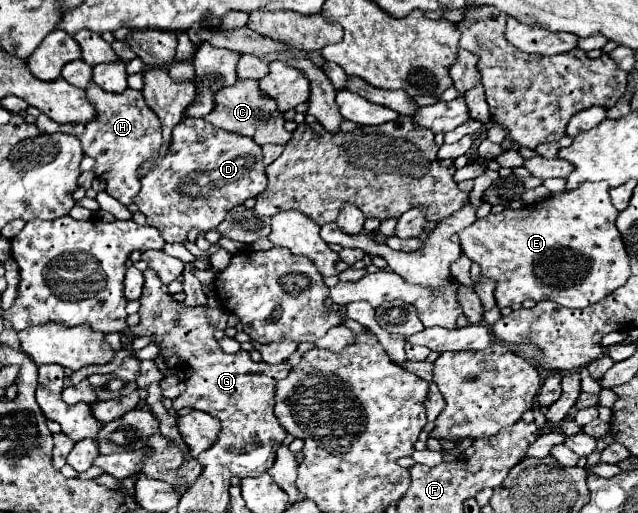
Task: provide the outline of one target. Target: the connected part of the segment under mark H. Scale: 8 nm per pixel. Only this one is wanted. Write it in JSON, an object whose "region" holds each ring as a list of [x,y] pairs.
{"region":[[[91,81],[91,85],[87,85],[87,99],[91,99],[91,105],[95,105],[95,121],[89,121],[87,125],[59,125],[41,113],[37,117],[37,127],[43,133],[75,135],[81,141],[83,153],[95,159],[93,171],[99,179],[105,181],[105,191],[123,205],[131,205],[133,197],[141,189],[139,167],[143,161],[159,157],[159,149],[163,145],[161,121],[147,107],[141,91],[135,89],[125,89],[123,93],[107,93]]]}

